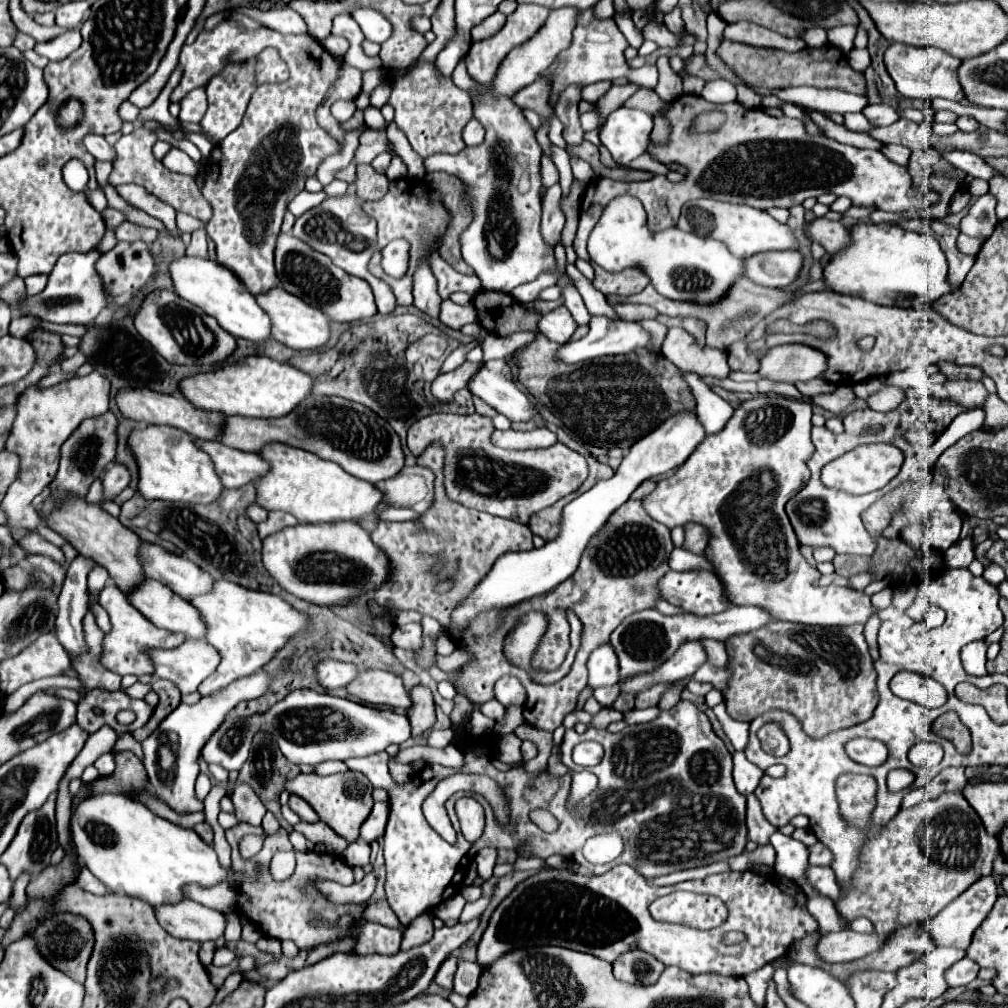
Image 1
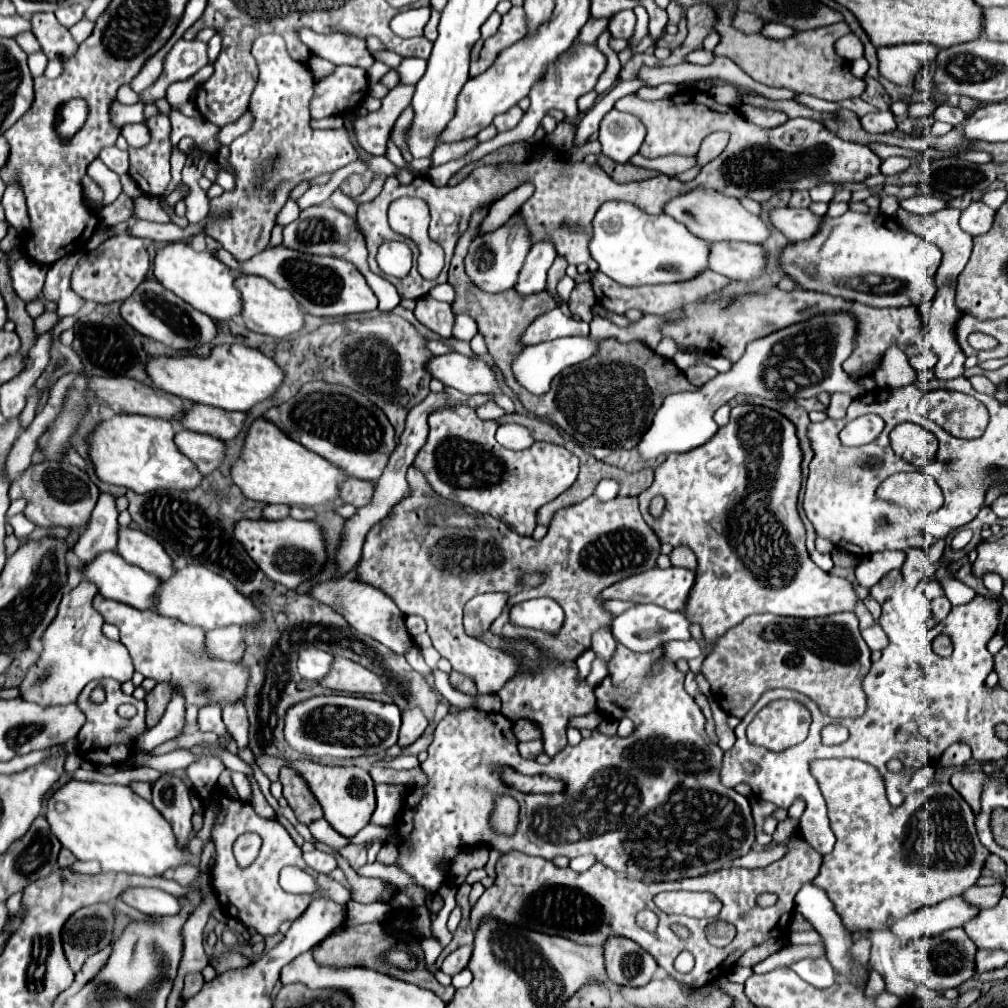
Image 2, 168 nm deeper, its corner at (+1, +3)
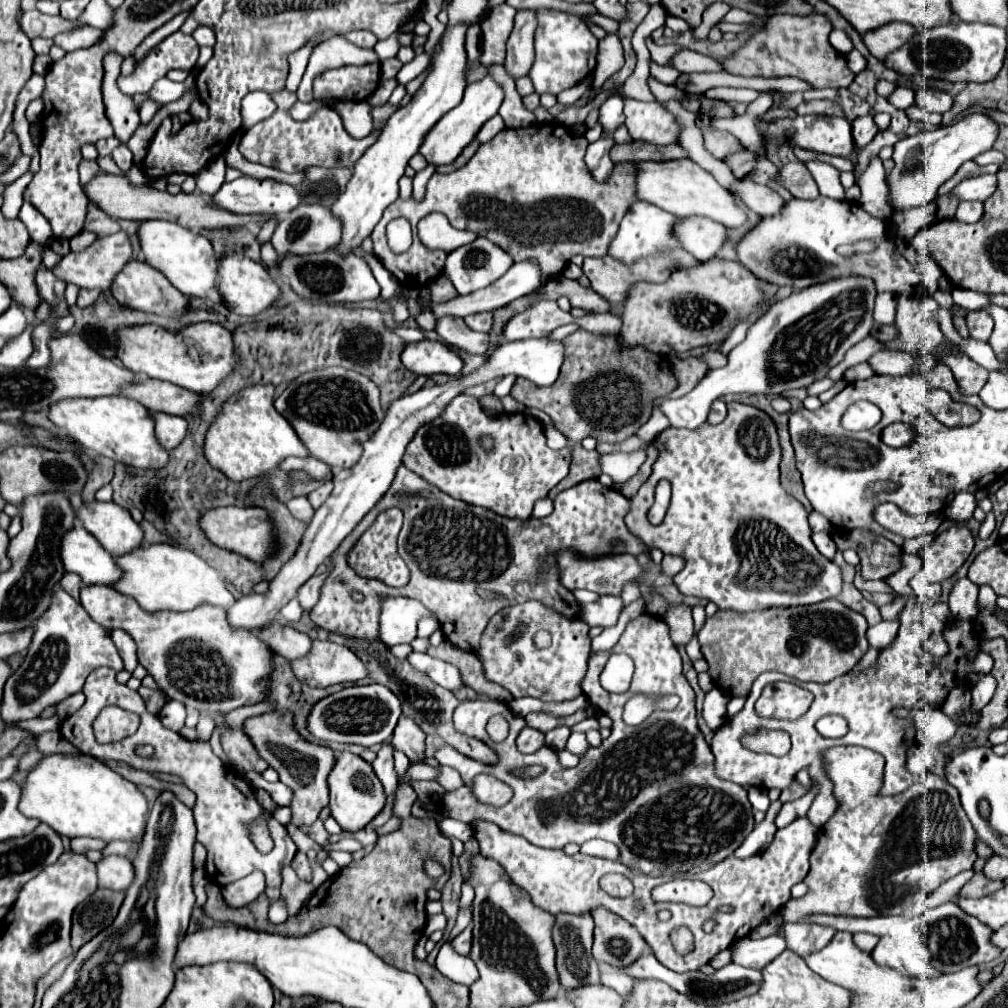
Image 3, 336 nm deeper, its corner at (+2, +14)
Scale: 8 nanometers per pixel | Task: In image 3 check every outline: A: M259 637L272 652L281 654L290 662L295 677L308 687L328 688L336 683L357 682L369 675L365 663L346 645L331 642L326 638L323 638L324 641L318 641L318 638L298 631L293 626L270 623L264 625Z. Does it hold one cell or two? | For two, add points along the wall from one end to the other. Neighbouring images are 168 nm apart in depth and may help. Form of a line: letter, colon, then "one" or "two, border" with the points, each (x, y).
A: two, border (313, 637), (308, 652), (302, 657), (289, 661)

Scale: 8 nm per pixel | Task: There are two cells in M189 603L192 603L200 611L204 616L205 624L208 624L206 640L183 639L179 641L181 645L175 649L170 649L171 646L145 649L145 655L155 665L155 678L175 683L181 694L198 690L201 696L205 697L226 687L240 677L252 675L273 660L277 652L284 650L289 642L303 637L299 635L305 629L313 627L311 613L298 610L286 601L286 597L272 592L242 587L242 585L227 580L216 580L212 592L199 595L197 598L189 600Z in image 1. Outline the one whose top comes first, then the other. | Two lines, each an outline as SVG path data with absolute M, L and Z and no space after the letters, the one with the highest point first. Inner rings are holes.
M216 580L212 592L199 595L189 600L189 603L204 616L205 624L208 624L206 642L213 645L220 655L220 663L215 672L198 687L202 697L211 695L240 677L259 671L274 659L277 652L284 650L289 642L303 637L299 635L313 627L311 613L298 610L286 601L286 597L242 587L227 580Z
M183 639L179 647L145 649L145 655L155 665L155 678L171 681L181 694L198 690L203 680L215 672L220 655L210 643Z

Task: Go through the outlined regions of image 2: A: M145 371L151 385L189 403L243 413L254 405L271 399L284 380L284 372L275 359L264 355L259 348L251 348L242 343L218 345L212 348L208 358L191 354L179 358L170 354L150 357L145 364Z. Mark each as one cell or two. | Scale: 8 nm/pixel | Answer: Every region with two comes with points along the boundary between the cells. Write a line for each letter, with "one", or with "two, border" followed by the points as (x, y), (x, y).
A: one

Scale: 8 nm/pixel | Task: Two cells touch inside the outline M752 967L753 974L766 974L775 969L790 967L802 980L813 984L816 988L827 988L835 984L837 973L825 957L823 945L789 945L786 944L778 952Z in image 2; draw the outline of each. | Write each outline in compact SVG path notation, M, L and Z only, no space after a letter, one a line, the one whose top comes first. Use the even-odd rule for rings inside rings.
M786 944L778 952L773 952L768 958L758 962L752 967L753 974L766 974L767 972L775 971L775 969L790 967L797 960L804 957L817 958L825 955L825 946L823 945L789 945Z
M825 955L817 958L804 957L804 959L797 960L790 968L802 980L808 984L813 984L816 988L827 988L838 980L834 967L830 965L830 961Z

